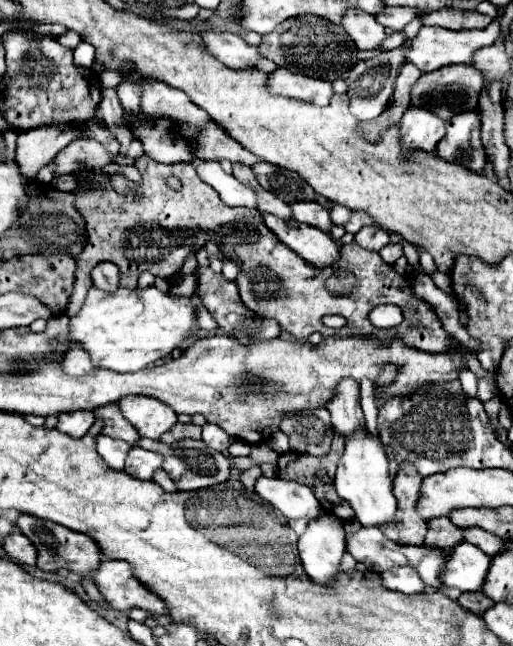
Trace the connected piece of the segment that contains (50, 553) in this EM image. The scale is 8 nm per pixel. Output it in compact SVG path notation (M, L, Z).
M19 515L15 525L35 545L35 549L37 549L37 567L41 571L55 573L59 569L67 569L67 571L77 573L79 577L93 577L97 573L101 561L105 559L105 555L101 553L99 545L91 537L87 537L85 533L71 531L71 529L59 525L59 523L37 519L37 517L31 517L31 515Z

